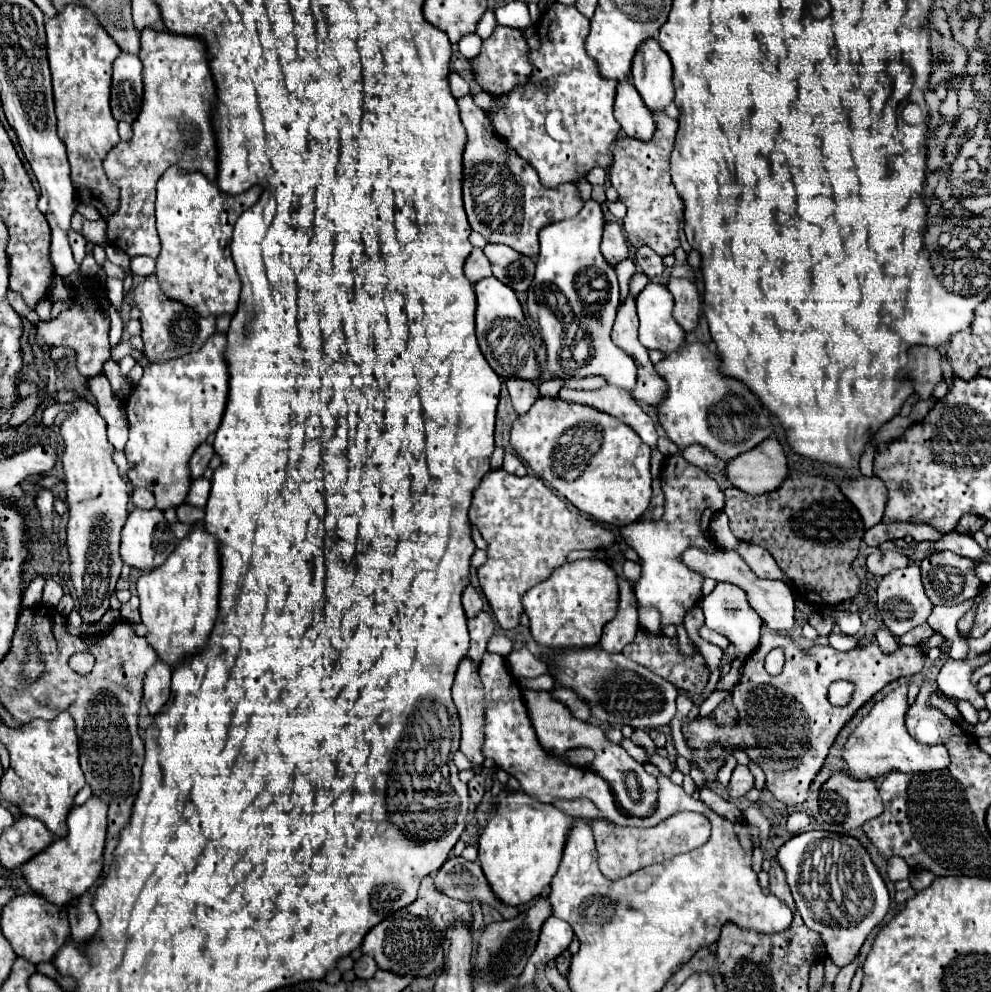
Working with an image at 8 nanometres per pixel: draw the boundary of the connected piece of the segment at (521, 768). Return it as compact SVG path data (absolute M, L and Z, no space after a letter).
M485 652L483 662L479 664L479 676L483 682L483 692L485 692L483 694L483 702L485 702L483 736L485 740L481 746L483 756L495 760L499 768L513 774L519 780L521 788L527 794L533 794L537 800L551 802L553 798L589 798L591 802L595 802L595 806L599 806L601 814L607 820L619 822L621 826L625 826L625 820L629 822L629 814L623 814L617 808L613 792L609 790L609 784L601 776L593 774L589 768L567 766L559 758L553 758L541 750L535 738L535 730L527 718L519 682L511 676L505 664L505 658L493 652Z

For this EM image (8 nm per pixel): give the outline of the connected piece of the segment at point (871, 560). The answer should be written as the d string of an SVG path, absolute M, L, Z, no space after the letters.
M875 550L867 556L867 570L875 576L885 576L897 568L905 568L909 562L909 556L899 550Z

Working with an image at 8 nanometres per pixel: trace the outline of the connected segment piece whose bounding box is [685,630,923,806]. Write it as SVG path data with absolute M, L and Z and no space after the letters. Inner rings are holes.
M763 630L757 650L745 658L741 680L733 688L733 706L739 712L737 726L721 730L709 726L709 730L699 730L699 718L695 718L685 734L687 744L695 750L693 756L705 772L707 782L713 782L724 765L723 759L711 758L707 746L711 742L721 742L727 750L743 746L749 758L765 772L767 788L775 798L787 806L797 806L807 800L809 784L821 770L835 736L857 708L861 708L887 682L899 676L913 676L921 668L923 654L917 646L899 646L893 654L885 654L877 642L867 642L867 646L857 644L847 652L839 652L831 646L813 646L809 652L803 652L789 636ZM773 648L785 652L785 666L777 676L767 674L763 668L765 656ZM837 680L849 680L855 686L847 706L833 706L827 698L829 686Z

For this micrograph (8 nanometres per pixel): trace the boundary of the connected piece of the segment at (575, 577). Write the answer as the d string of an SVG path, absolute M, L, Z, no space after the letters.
M603 560L565 562L523 596L523 608L529 616L529 630L535 642L557 650L595 646L603 626L615 616L617 602L617 574Z

